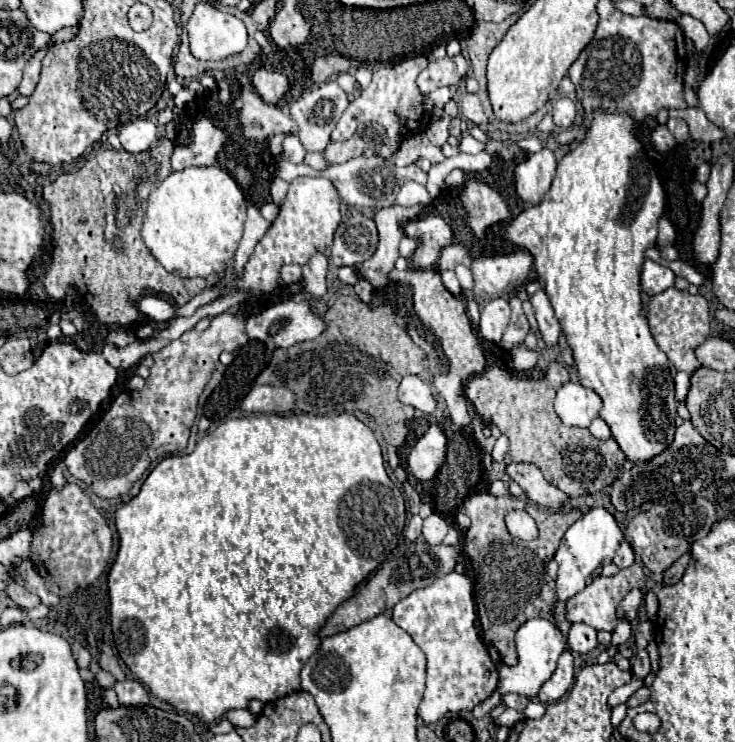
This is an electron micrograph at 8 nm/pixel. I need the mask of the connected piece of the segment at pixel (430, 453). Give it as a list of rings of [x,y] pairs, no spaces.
[[[426,434],[426,440],[418,440],[412,448],[412,454],[408,456],[408,472],[416,480],[432,480],[438,472],[438,468],[444,462],[444,446],[446,436],[442,434]]]

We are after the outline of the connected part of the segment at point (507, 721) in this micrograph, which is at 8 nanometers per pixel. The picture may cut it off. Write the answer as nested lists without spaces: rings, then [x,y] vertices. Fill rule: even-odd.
[[[504,710],[496,720],[492,720],[492,724],[496,724],[496,726],[514,726],[516,722],[520,722],[524,716],[520,714],[520,712],[516,712],[516,710]]]

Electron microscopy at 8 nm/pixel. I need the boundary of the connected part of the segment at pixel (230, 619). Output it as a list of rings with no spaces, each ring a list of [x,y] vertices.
[[[298,406],[296,410],[288,415],[279,414],[250,414],[242,418],[230,418],[223,420],[217,424],[213,422],[207,434],[196,444],[196,450],[192,454],[182,454],[182,456],[168,456],[164,458],[144,480],[138,496],[134,496],[128,504],[124,504],[122,508],[116,510],[116,530],[118,530],[118,554],[116,560],[108,572],[108,594],[110,594],[110,624],[112,624],[112,634],[114,634],[114,642],[118,648],[120,658],[124,660],[124,664],[132,670],[132,674],[150,688],[150,694],[156,696],[162,702],[172,704],[176,710],[188,712],[198,716],[202,722],[214,722],[218,718],[222,718],[222,714],[226,714],[232,708],[248,708],[248,704],[252,700],[262,700],[262,702],[272,702],[276,698],[282,698],[284,694],[296,692],[300,688],[300,670],[306,664],[306,660],[318,650],[320,646],[320,638],[318,638],[318,628],[326,622],[326,618],[336,610],[336,606],[344,600],[348,600],[354,594],[356,584],[360,584],[388,554],[390,554],[390,540],[392,540],[392,548],[396,548],[398,538],[404,530],[404,520],[406,520],[406,508],[404,508],[404,498],[400,494],[400,490],[394,486],[394,498],[392,498],[392,480],[386,474],[384,468],[384,460],[382,460],[382,449],[376,440],[375,433],[366,425],[362,424],[356,416],[352,416],[351,412],[340,412],[340,414],[308,414],[302,412]]]

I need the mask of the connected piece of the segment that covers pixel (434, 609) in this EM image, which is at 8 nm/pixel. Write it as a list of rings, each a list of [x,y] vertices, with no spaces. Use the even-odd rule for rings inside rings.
[[[450,572],[432,582],[432,586],[414,590],[394,606],[392,618],[412,636],[428,658],[426,692],[418,708],[424,724],[434,724],[446,716],[462,716],[462,712],[470,712],[496,690],[498,670],[480,640],[472,582],[464,574]]]

